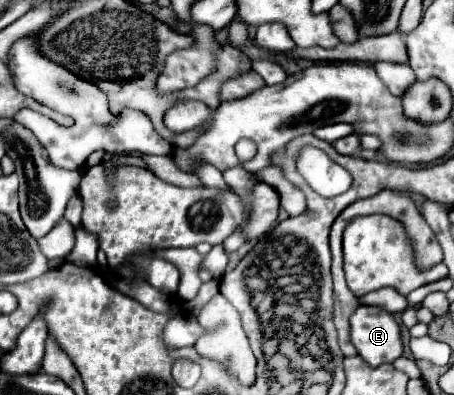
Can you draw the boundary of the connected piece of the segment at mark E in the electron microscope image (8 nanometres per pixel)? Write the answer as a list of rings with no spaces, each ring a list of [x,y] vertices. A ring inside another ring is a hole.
[[[360,306],[350,318],[350,336],[358,354],[378,366],[402,356],[400,326],[392,314],[374,306]]]

